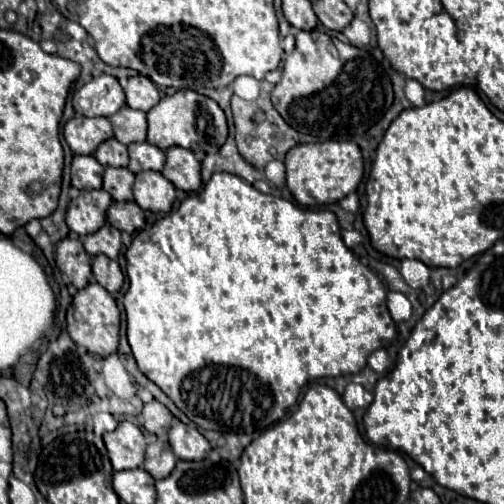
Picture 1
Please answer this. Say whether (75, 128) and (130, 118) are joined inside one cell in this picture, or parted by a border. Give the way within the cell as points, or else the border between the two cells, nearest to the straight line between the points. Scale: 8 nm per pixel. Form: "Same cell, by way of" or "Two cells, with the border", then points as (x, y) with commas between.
Two cells, with the border (109, 118), (109, 120), (112, 122), (114, 132), (113, 138)

